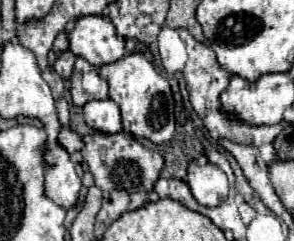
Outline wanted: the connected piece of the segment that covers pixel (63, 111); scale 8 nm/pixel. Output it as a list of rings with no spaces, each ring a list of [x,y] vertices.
[[[64,98],[56,100],[59,121],[64,128],[70,128],[70,112],[68,102]]]

